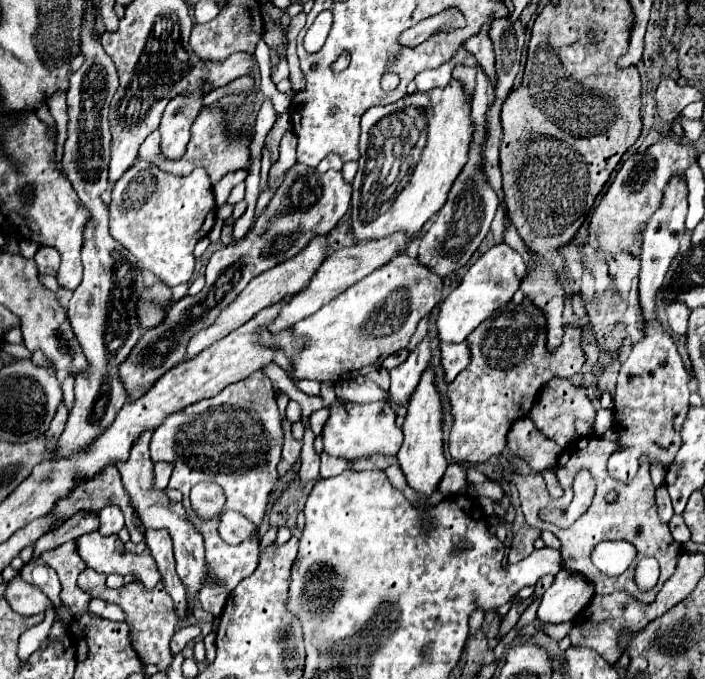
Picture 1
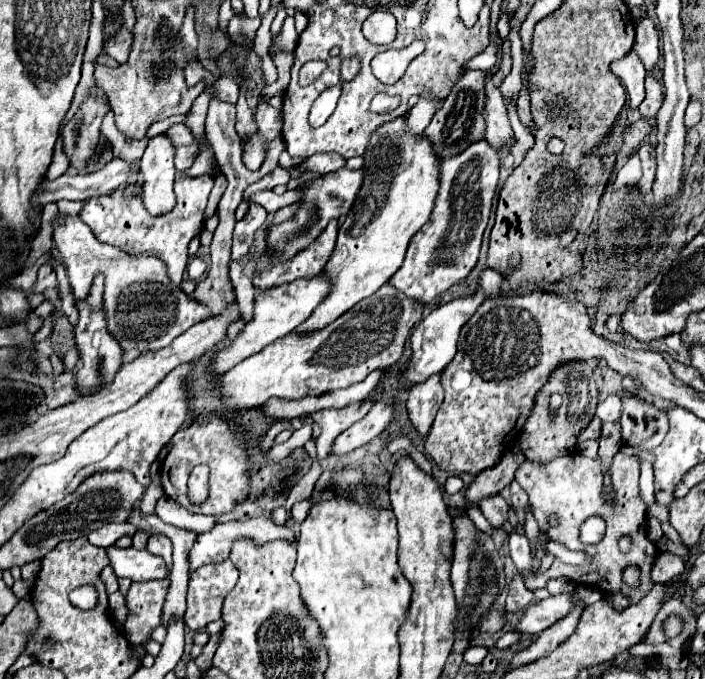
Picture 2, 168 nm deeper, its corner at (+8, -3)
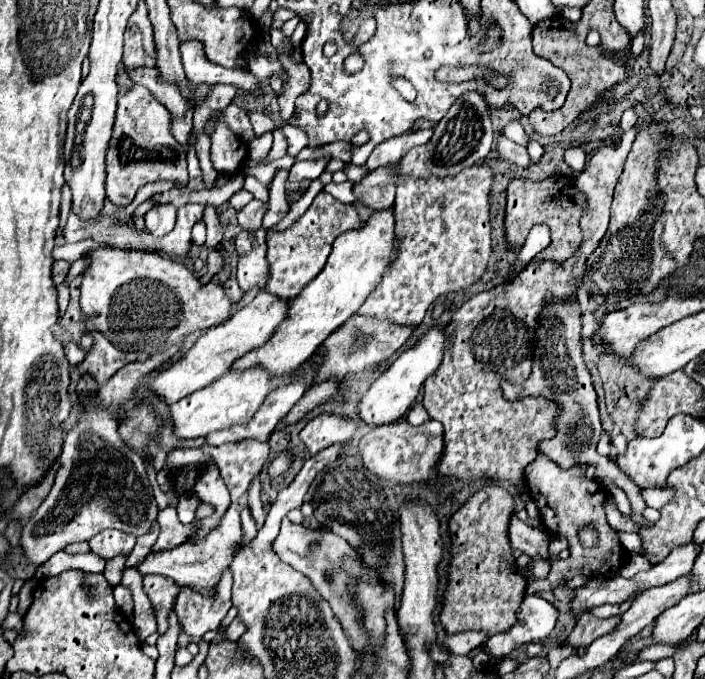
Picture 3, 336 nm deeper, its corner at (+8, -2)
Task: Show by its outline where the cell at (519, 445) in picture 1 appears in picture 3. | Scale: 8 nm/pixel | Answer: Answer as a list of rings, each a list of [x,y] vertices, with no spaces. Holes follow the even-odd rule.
[[[496,484],[478,490],[452,516],[452,562],[450,584],[444,594],[444,608],[440,620],[448,634],[478,630],[488,636],[508,630],[516,622],[516,610],[524,598],[526,578],[510,570],[514,564],[512,548],[508,544],[508,516],[514,512],[512,494]]]

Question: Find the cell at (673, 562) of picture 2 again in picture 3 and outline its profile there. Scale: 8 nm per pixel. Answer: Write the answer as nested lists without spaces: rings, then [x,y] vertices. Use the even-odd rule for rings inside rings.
[[[630,598],[630,600],[624,600],[622,604],[602,604],[600,608],[596,608],[596,610],[592,610],[592,614],[596,614],[598,618],[610,618],[610,616],[616,616],[616,614],[622,614],[630,604],[632,604],[632,600],[634,598]]]

